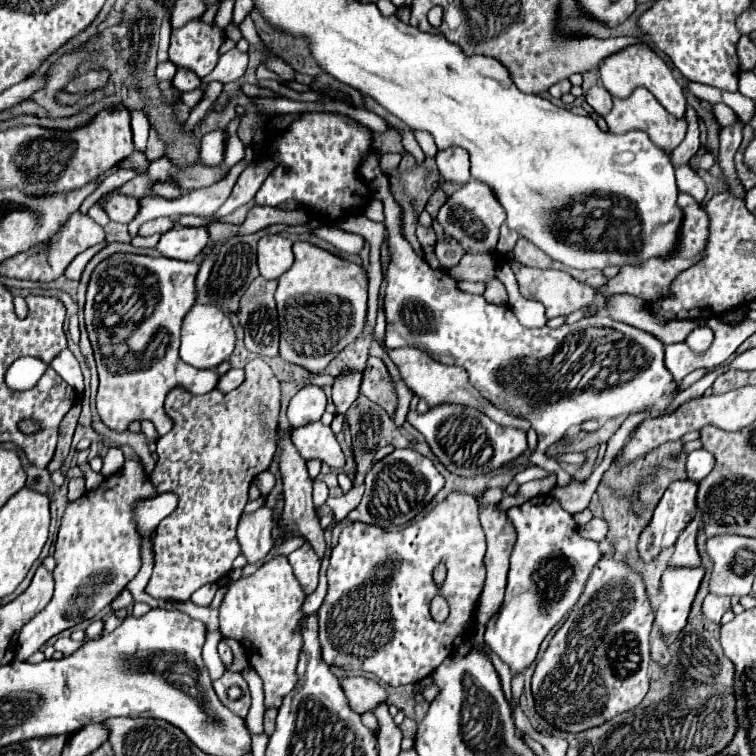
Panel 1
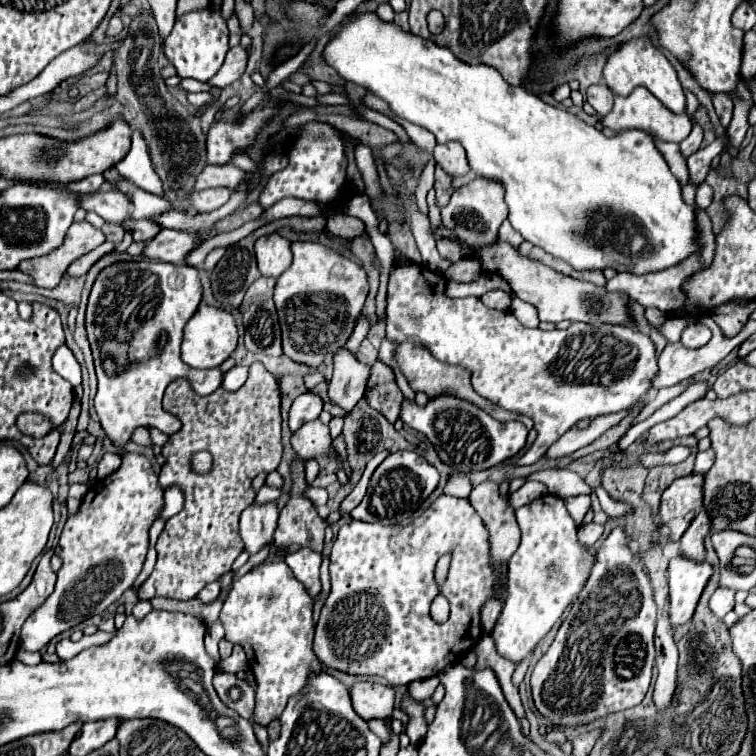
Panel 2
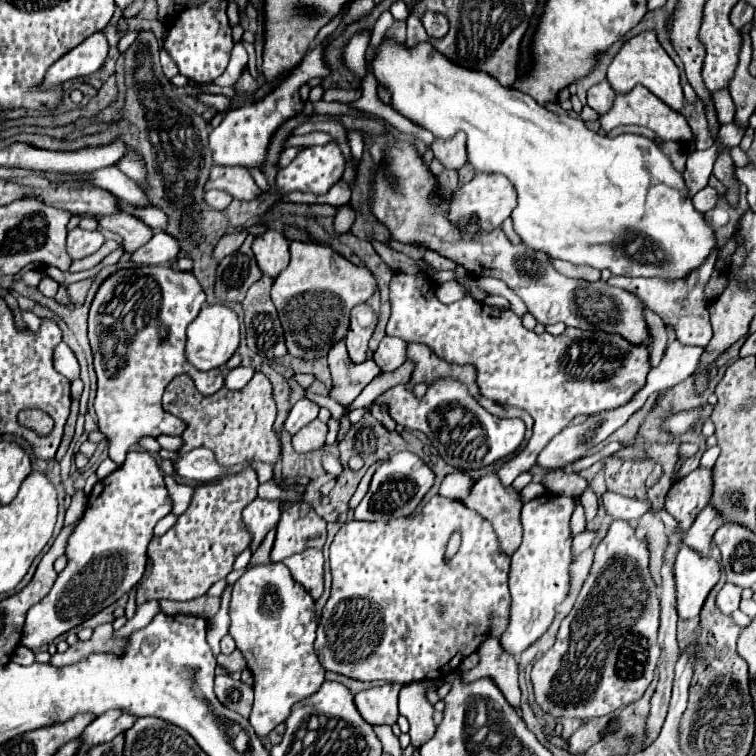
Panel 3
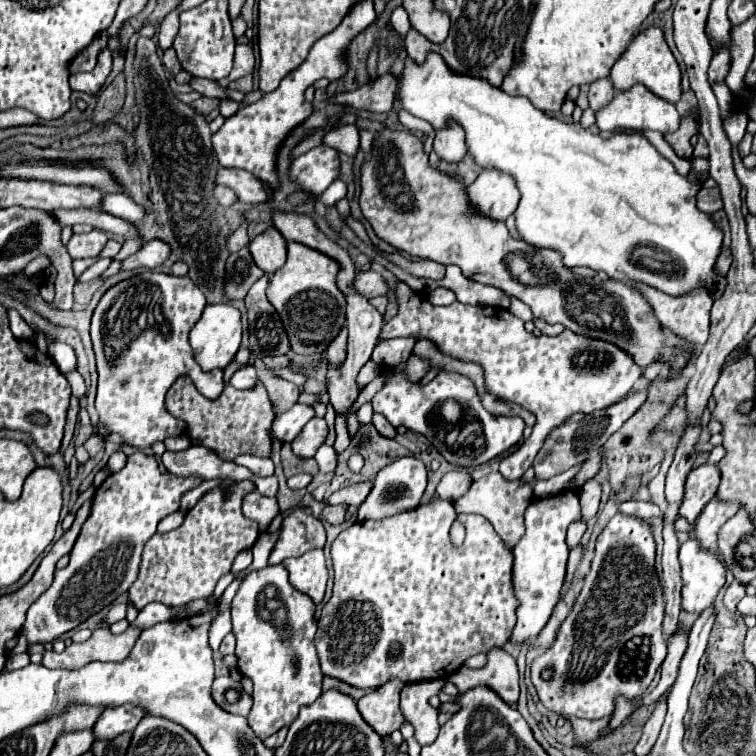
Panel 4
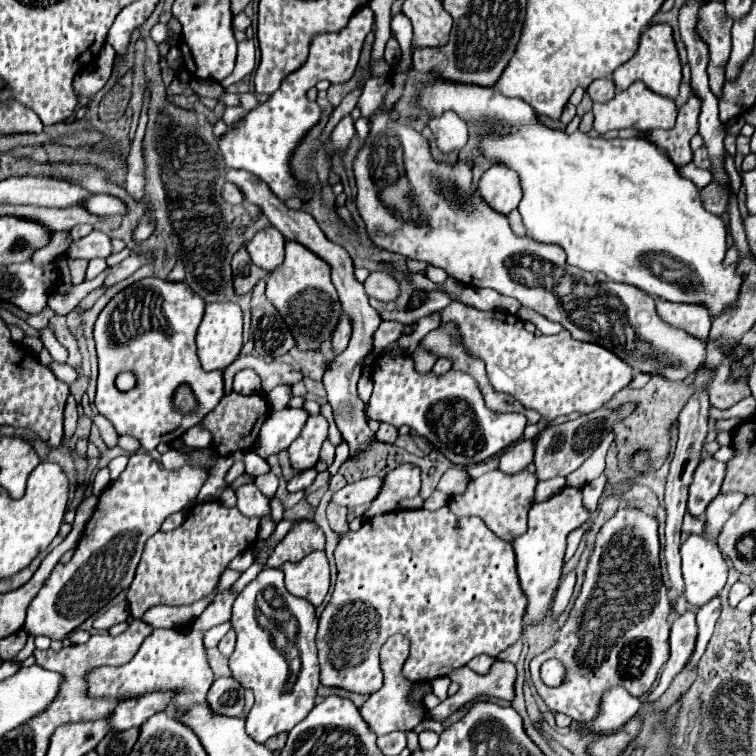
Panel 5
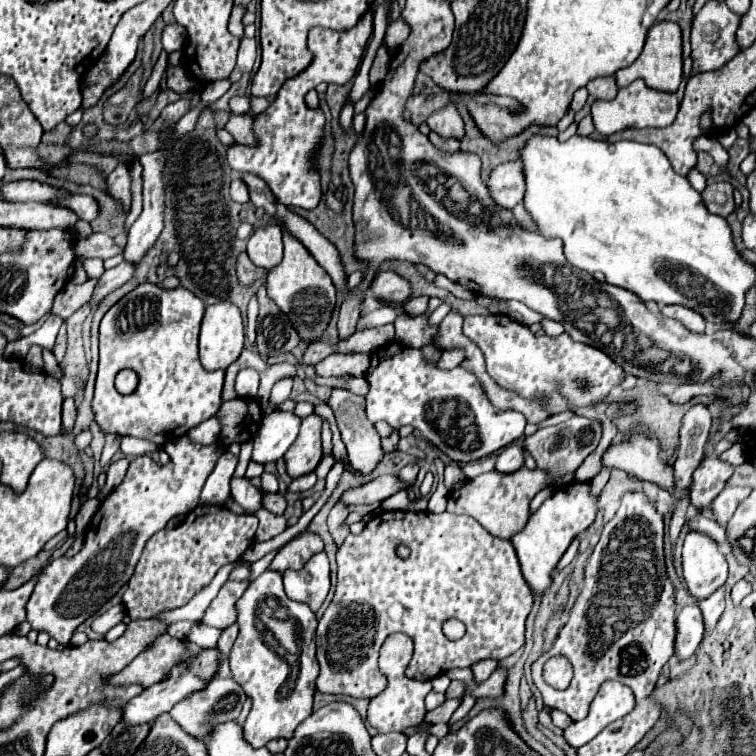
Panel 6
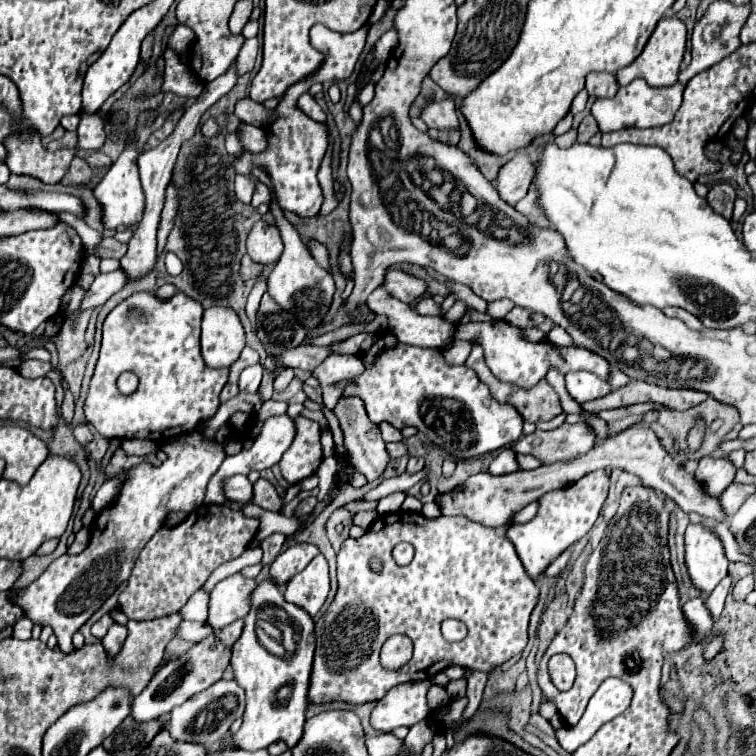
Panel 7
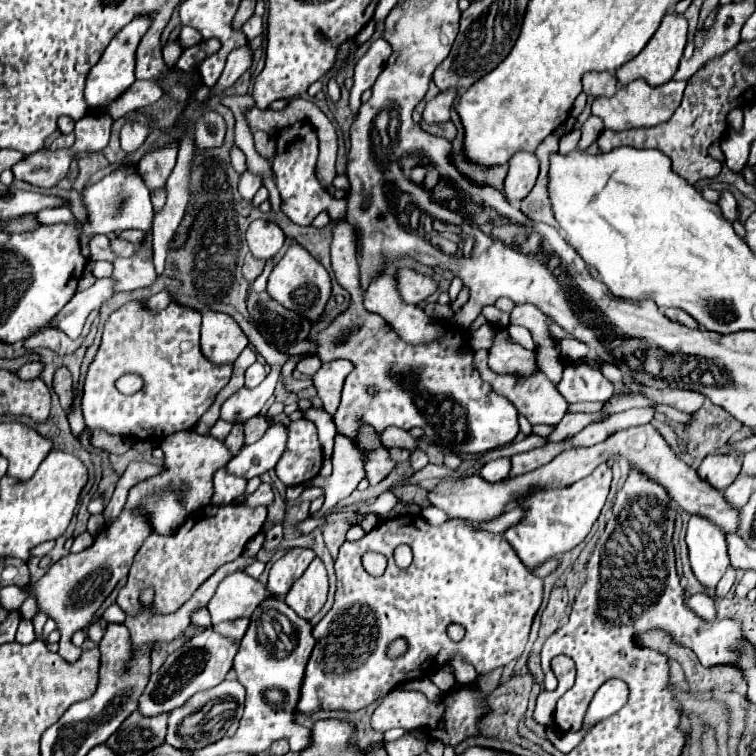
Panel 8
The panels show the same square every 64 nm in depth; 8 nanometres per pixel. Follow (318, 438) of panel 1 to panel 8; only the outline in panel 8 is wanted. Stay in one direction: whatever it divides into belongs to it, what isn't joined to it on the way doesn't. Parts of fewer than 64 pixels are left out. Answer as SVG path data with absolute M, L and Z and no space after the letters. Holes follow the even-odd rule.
M304 418L290 422L290 444L276 464L276 474L286 486L298 486L322 468L322 448L318 442L316 426Z

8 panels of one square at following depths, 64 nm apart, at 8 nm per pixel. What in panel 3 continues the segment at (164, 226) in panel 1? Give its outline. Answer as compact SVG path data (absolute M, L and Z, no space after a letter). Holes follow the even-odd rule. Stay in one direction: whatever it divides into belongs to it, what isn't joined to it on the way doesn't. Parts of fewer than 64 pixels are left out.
M124 214L124 216L108 216L108 218L98 218L100 220L100 228L102 230L112 230L116 234L120 234L124 238L124 248L126 252L134 252L138 250L142 244L146 244L154 232L150 226L146 226L142 220L138 220L132 214Z

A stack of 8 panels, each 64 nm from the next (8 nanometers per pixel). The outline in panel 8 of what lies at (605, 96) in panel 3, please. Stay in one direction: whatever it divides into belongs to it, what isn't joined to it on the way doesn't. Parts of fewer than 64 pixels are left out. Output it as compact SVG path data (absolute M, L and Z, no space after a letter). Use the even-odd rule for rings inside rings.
M586 72L582 84L590 96L614 96L618 90L618 80L610 72Z

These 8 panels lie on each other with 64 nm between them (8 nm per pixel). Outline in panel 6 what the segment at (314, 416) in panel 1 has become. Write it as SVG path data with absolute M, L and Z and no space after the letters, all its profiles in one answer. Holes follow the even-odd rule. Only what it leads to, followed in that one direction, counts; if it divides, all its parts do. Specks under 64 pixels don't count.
M274 410L262 420L262 428L256 432L254 438L254 452L252 460L266 464L284 456L284 452L292 446L300 432L302 418L294 412Z

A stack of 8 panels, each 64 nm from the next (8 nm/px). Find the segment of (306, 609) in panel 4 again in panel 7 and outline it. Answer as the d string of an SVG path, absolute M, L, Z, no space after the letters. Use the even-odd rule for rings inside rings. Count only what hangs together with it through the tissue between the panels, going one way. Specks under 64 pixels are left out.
M264 578L254 590L252 590L252 608L244 616L244 630L242 636L232 646L232 660L230 666L234 670L234 680L246 690L246 712L242 728L234 734L234 744L246 750L260 750L270 746L276 740L284 740L290 748L298 742L298 736L302 736L302 724L306 722L306 710L308 710L308 688L310 688L310 674L314 664L314 620L304 612L300 606L290 604L284 600L280 586L272 578ZM264 604L276 604L284 608L294 620L294 624L300 626L300 640L298 640L298 656L294 653L287 660L270 654L260 642L254 632L256 624L256 610ZM282 686L292 686L292 694L288 694L286 700L278 698L278 690Z

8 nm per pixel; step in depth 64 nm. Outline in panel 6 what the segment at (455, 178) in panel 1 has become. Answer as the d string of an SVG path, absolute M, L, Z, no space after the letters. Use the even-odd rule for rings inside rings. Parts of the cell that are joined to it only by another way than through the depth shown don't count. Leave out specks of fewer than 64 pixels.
M446 106L438 112L434 112L426 124L430 126L432 132L438 132L444 140L448 138L456 138L462 142L464 138L464 122L462 122L462 116L458 114L458 110L454 106Z

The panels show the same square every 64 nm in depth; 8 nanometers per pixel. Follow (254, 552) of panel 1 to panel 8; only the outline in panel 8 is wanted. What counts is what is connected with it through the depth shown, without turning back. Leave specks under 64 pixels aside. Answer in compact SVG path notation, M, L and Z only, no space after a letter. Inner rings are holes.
M220 468L214 474L212 504L232 504L236 498L240 498L246 492L246 482L248 482L246 478L226 474L224 468Z

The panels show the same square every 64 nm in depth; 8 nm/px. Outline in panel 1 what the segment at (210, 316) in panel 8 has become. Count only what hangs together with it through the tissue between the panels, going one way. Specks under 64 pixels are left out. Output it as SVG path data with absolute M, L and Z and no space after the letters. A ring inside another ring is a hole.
M194 304L182 322L180 358L194 368L216 368L224 360L228 360L228 356L234 350L234 342L236 342L234 328L228 316L218 306Z

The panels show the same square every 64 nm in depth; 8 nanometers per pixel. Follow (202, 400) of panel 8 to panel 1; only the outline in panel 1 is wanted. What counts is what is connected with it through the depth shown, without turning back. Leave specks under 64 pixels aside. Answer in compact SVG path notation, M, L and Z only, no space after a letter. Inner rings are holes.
M116 252L94 268L86 290L84 318L100 376L96 408L102 422L112 430L126 430L132 420L152 420L156 432L164 436L172 428L172 420L164 412L164 400L168 392L172 392L174 388L184 388L190 394L206 394L214 390L218 382L216 370L198 370L182 362L178 356L180 324L196 298L194 278L198 268L200 268L198 262L182 262L166 256L146 256L126 252ZM118 324L122 324L122 328ZM108 332L112 332L110 334L112 338L104 340Z

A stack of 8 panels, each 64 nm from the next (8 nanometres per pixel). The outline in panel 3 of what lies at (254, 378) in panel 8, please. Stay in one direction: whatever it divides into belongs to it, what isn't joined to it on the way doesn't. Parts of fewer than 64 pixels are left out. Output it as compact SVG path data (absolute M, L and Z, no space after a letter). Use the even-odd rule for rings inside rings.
M238 366L234 370L228 370L224 386L228 390L240 390L240 388L244 388L248 384L252 374L254 374L254 368L246 368L246 366Z

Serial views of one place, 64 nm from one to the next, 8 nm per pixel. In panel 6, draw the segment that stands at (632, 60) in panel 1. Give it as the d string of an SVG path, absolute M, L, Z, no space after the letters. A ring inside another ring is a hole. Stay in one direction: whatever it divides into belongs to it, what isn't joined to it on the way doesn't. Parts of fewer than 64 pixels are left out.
M656 22L646 36L644 48L640 56L626 68L616 72L616 82L620 88L632 84L634 80L642 78L650 88L660 92L676 92L678 84L682 80L682 40L680 40L680 28L674 22Z

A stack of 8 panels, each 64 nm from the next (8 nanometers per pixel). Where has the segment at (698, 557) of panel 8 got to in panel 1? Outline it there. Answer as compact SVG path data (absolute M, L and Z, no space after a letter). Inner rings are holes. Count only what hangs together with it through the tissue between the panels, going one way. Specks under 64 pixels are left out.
M668 568L662 574L662 602L656 610L656 626L664 638L678 634L686 626L686 618L704 576L704 568Z

